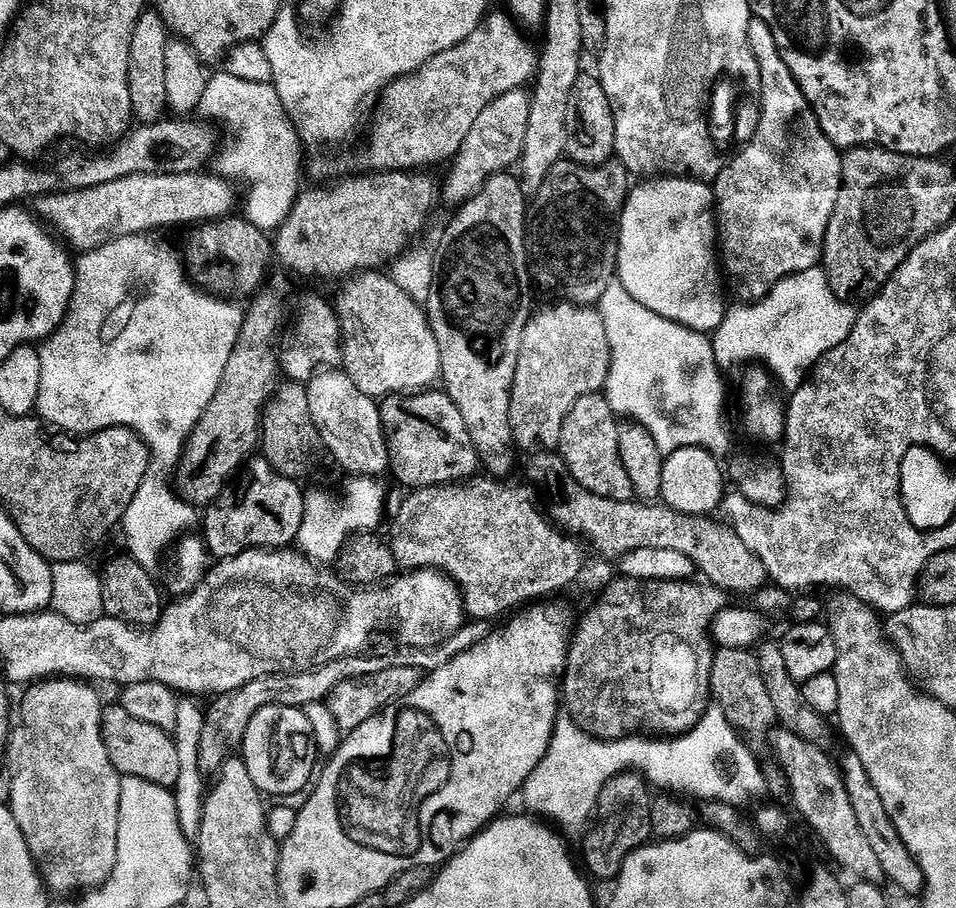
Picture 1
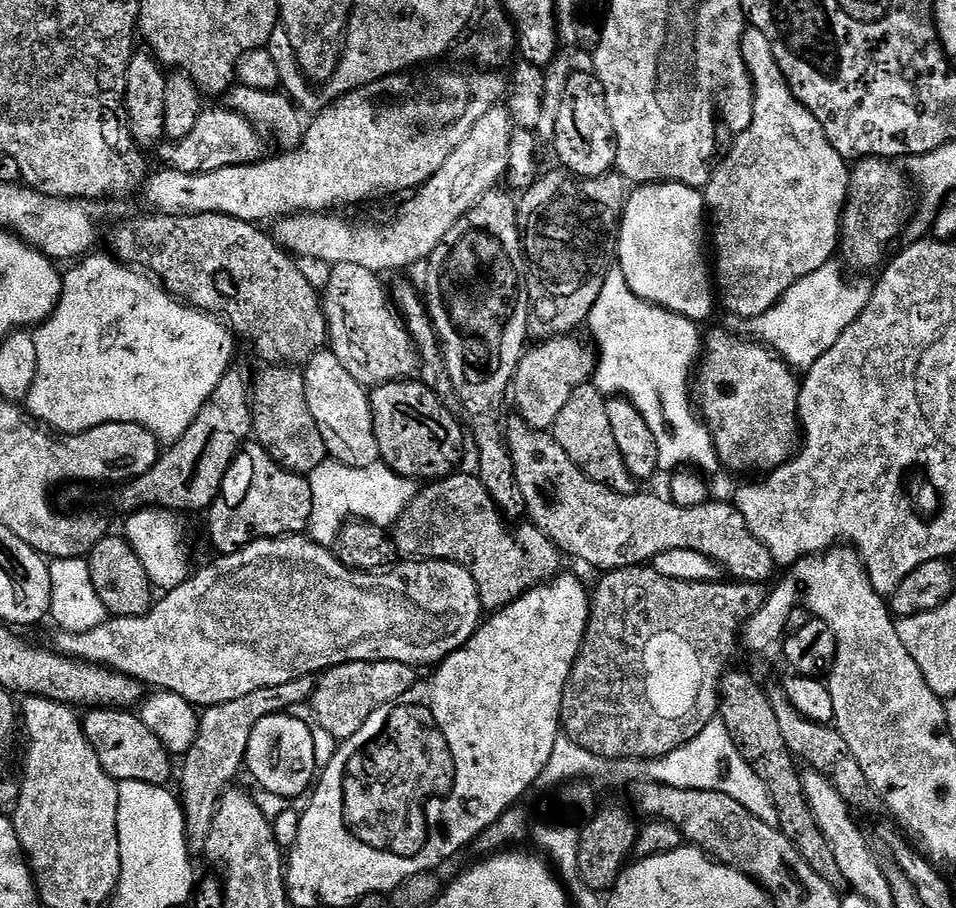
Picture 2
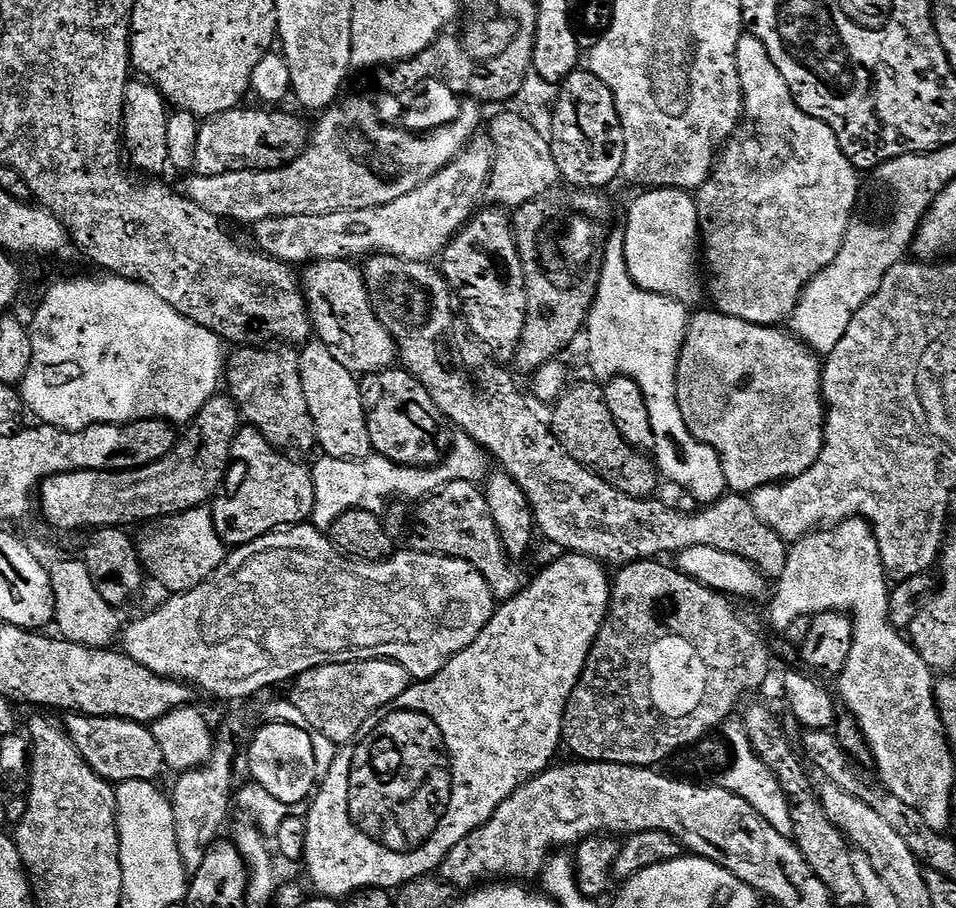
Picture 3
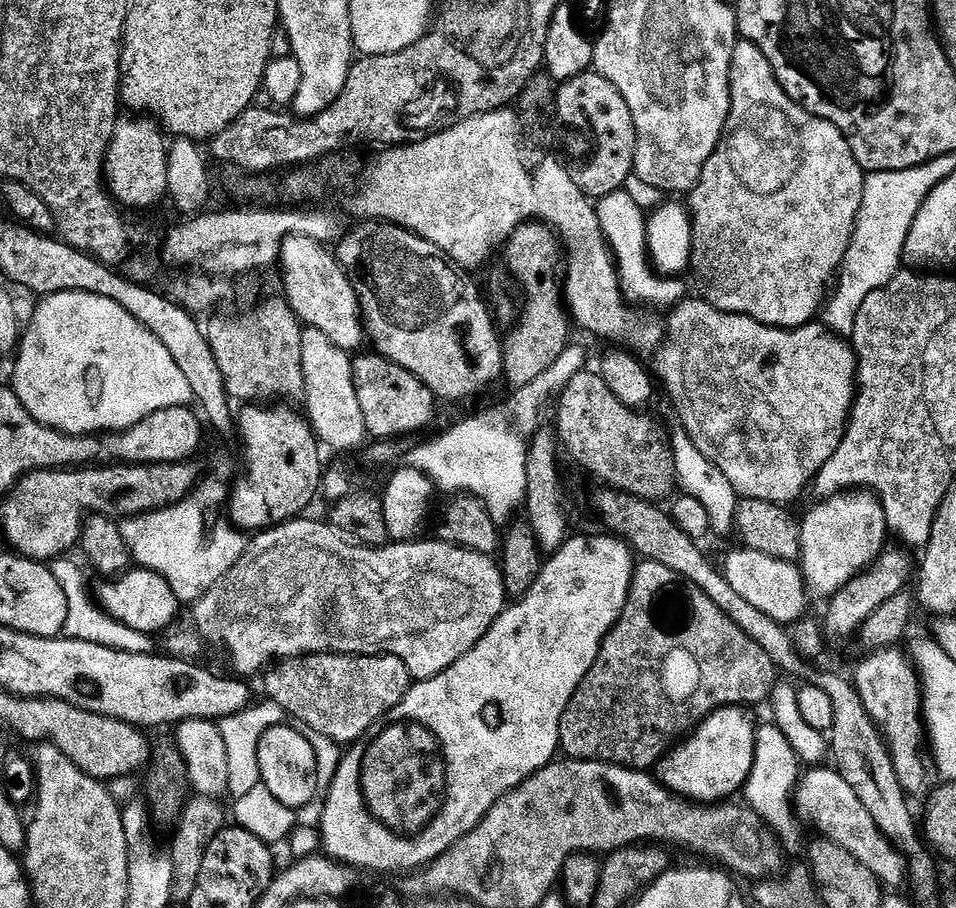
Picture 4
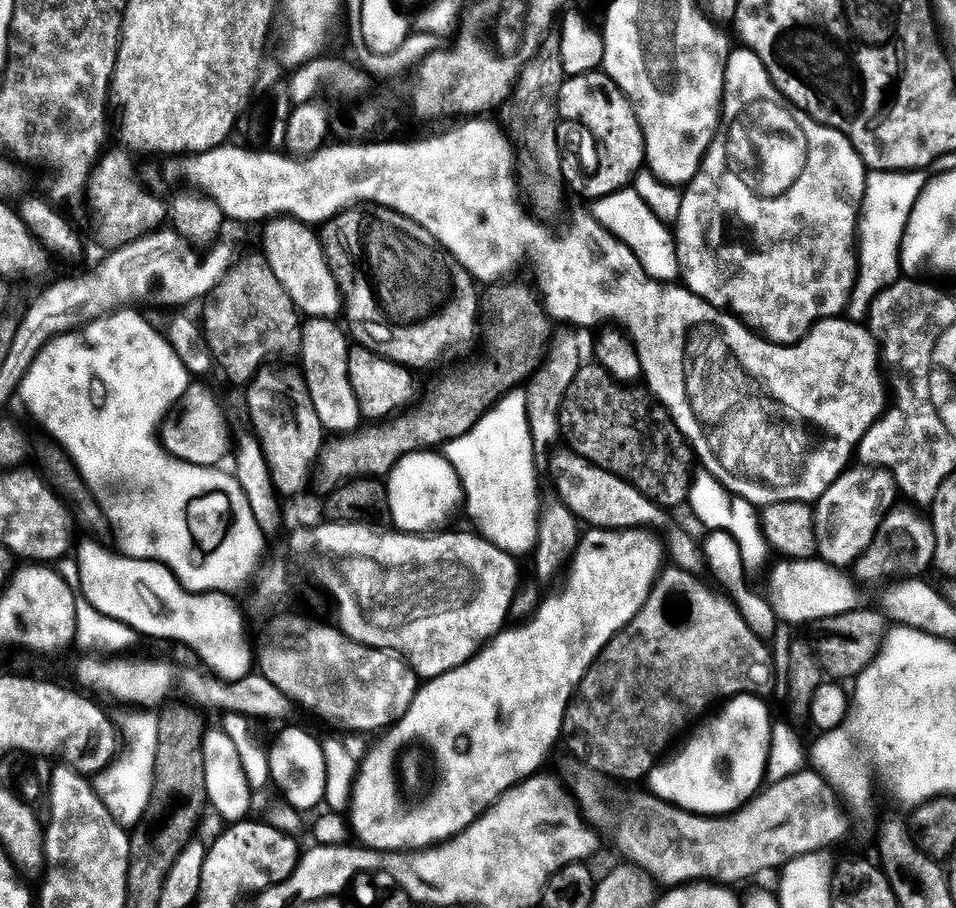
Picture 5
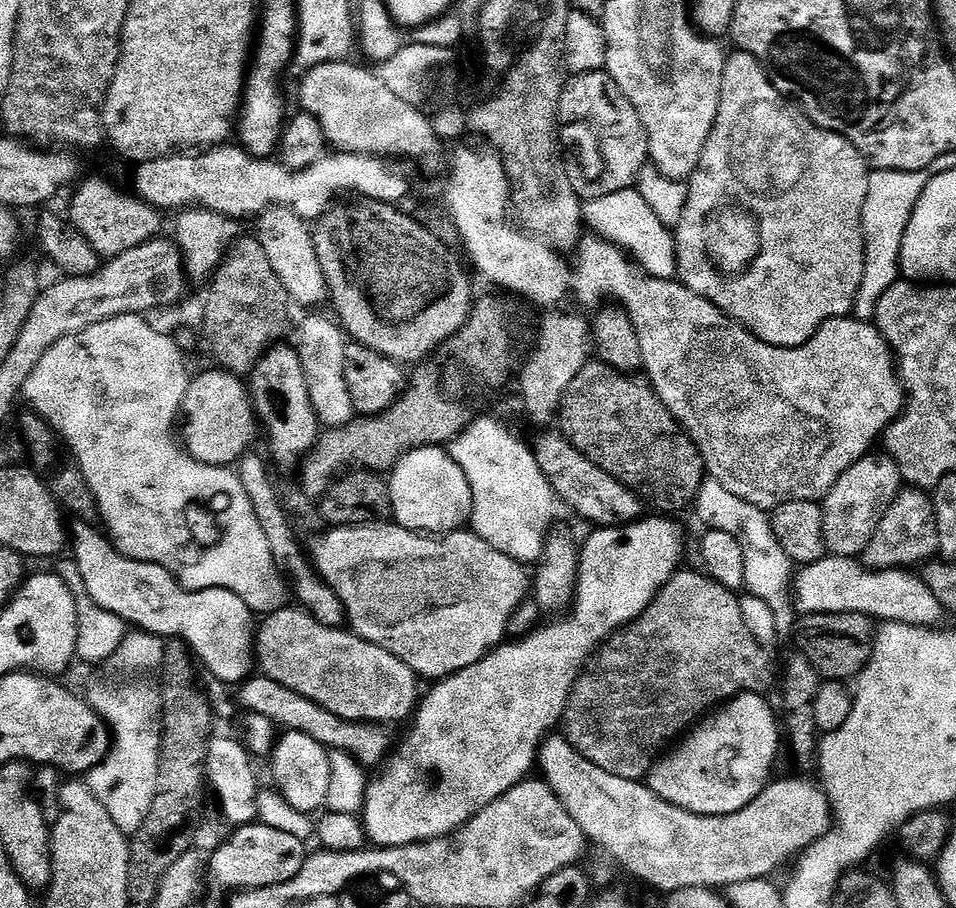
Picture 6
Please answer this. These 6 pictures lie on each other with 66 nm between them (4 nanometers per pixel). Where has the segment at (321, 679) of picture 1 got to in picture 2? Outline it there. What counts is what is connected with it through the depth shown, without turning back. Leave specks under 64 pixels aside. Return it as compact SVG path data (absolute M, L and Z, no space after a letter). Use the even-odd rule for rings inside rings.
M308 678L285 682L282 686L266 686L262 690L250 690L250 694L242 694L242 698L220 703L201 713L199 734L183 759L180 776L180 801L185 812L185 832L191 855L198 856L204 851L220 799L247 759L252 728L258 726L262 718L279 716L287 713L288 708L309 701L313 687L313 681Z

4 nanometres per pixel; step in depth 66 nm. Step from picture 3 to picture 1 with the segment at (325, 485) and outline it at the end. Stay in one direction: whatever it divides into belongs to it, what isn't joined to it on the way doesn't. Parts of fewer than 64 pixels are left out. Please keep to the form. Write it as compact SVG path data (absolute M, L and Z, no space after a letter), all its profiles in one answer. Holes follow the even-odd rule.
M368 476L351 477L348 480L340 499L328 490L309 489L304 495L302 527L296 544L305 556L317 563L335 563L349 535L377 531L384 518L384 482L377 477Z

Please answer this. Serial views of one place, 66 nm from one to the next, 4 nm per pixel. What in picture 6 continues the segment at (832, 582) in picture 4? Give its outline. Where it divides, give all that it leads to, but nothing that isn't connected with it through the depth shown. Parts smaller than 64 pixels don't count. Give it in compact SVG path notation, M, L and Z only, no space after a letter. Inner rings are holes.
M882 458L879 464L856 461L850 465L822 500L827 551L833 556L859 557L870 542L882 510L890 507L901 487L900 465L891 458Z

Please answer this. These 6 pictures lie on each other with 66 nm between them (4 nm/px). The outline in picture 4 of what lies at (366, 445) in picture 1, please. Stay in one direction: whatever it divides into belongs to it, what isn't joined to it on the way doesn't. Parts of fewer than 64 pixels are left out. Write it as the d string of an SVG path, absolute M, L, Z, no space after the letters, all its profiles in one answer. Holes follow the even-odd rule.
M305 327L303 331L302 374L305 375L305 394L302 404L308 407L308 423L315 429L316 438L325 449L333 448L336 452L363 449L364 440L369 439L369 434L362 418L362 406L358 406L358 394L354 390L353 357L320 330Z

